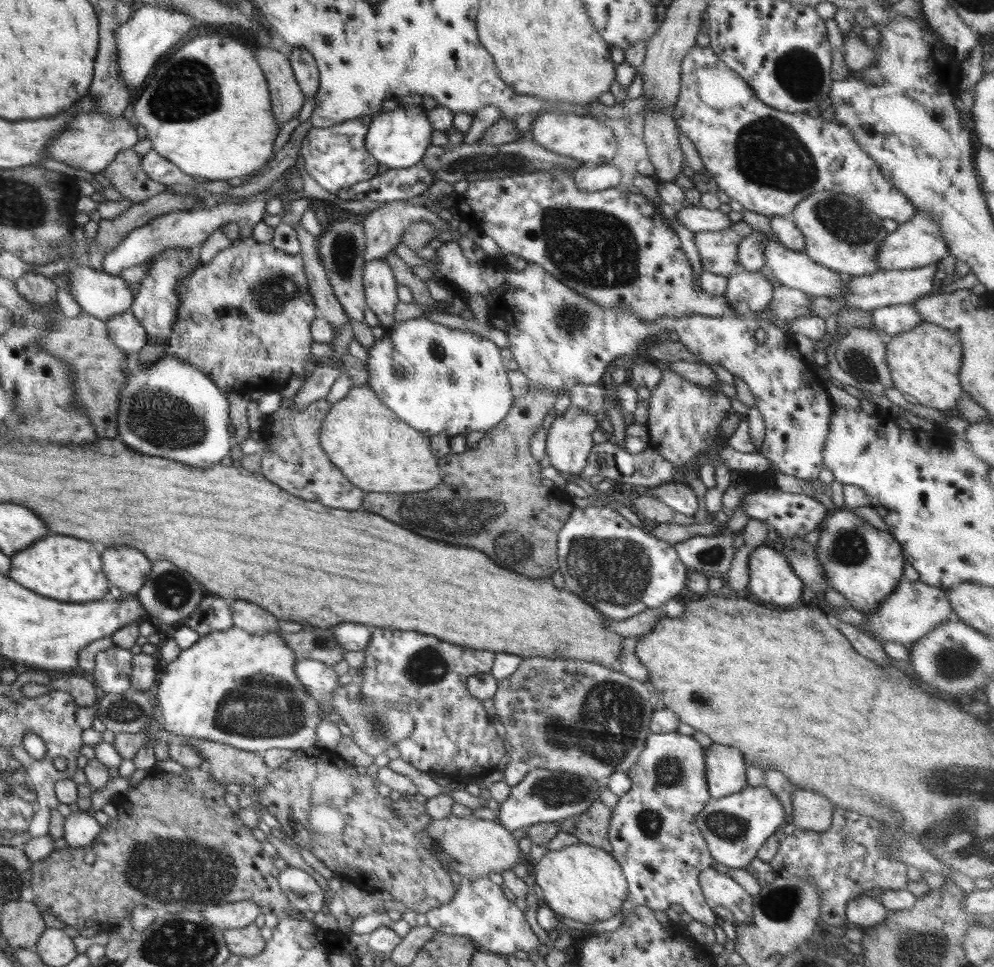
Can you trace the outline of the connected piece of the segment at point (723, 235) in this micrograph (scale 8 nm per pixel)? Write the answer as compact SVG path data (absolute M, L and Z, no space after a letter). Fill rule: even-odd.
M731 227L722 231L695 232L694 244L698 248L703 271L726 278L740 272L736 257L742 239Z

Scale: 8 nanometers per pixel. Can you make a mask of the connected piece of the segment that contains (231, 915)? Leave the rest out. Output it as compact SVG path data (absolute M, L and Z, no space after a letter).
M251 901L232 902L216 906L207 906L201 915L214 926L225 929L239 929L254 923L261 907Z

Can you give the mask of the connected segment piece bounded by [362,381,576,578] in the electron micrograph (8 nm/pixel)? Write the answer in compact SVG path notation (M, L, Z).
M528 383L528 390L513 400L506 418L485 431L479 442L463 453L450 452L438 459L442 480L436 488L408 494L372 492L364 498L362 508L418 536L458 546L464 544L464 548L480 548L496 564L512 572L531 578L549 578L556 573L557 534L576 500L557 487L542 484L541 466L532 456L530 443L554 407L556 395L546 386Z

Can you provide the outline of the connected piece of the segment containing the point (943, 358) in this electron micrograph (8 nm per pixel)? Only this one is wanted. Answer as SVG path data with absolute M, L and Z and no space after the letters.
M922 321L917 327L886 340L887 365L896 389L911 394L921 405L939 411L956 406L957 400L964 396L959 379L963 346L954 331Z

